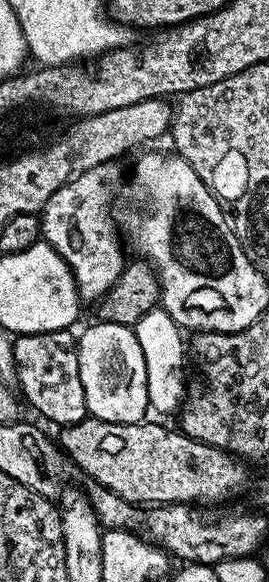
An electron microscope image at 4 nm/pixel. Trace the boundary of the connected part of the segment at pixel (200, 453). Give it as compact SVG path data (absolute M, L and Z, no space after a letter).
M91 417L78 421L69 427L60 427L60 439L58 437L58 446L69 460L76 462L76 467L80 471L85 471L89 475L92 483L102 485L106 489L110 489L110 493L118 493L118 497L122 497L128 503L137 505L159 505L162 503L187 503L189 505L204 505L200 503L216 503L219 499L224 499L227 495L236 495L248 483L249 464L243 459L236 458L231 451L223 451L214 445L206 445L202 441L192 439L185 435L179 429L167 431L160 423L148 423L149 421L141 421L138 423L111 423L110 421L102 421L101 419L93 419Z

